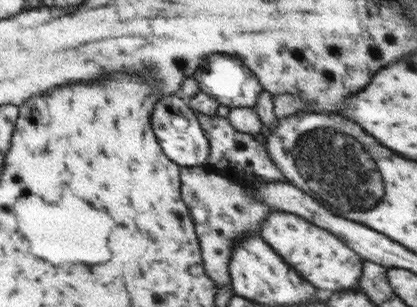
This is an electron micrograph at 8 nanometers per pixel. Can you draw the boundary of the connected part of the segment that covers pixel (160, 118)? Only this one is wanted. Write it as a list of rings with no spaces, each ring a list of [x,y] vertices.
[[[179,94],[162,96],[155,105],[152,127],[158,135],[163,152],[173,162],[184,167],[206,166],[211,155],[210,139],[198,120],[198,114],[191,108],[190,102]]]

